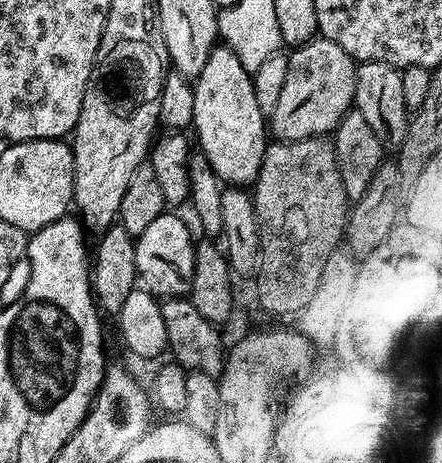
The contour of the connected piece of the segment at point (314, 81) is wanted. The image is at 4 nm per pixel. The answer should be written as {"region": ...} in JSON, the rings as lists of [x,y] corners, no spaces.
{"region":[[[316,36],[313,41],[306,41],[304,45],[290,50],[287,62],[289,72],[285,75],[285,84],[281,96],[277,98],[277,107],[269,115],[269,133],[277,141],[300,141],[310,137],[323,137],[334,134],[341,119],[352,112],[355,104],[355,66],[354,57],[350,57],[337,43],[333,43],[323,36]]]}

